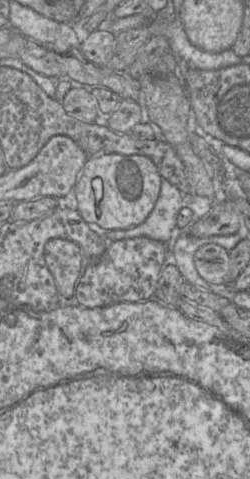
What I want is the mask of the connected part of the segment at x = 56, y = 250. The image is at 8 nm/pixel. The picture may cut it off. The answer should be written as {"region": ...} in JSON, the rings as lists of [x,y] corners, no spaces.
{"region":[[[50,239],[45,244],[44,258],[61,299],[71,299],[86,269],[86,258],[79,245],[66,239]]]}

